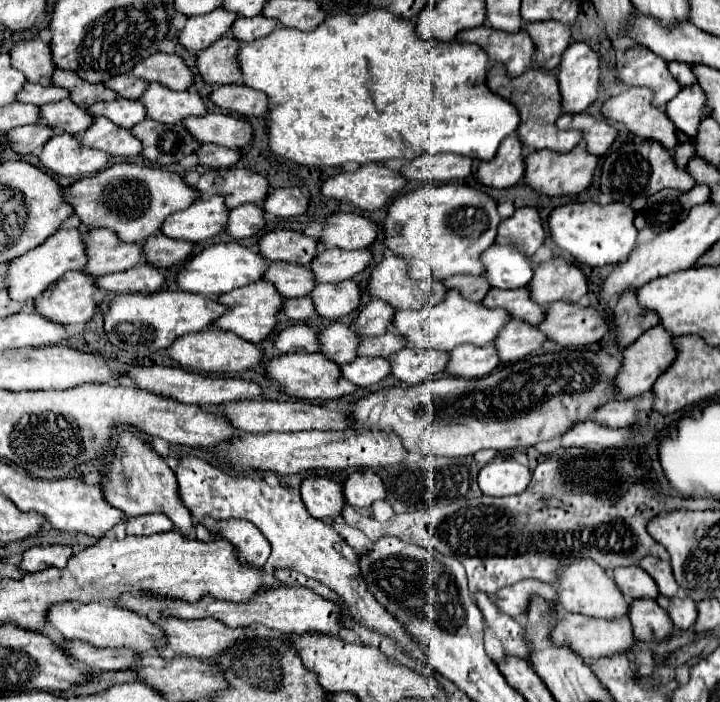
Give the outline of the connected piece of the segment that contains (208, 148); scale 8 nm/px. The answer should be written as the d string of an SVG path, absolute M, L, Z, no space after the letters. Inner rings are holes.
M204 144L204 146L198 148L196 156L198 156L198 162L202 166L232 168L238 162L240 152L238 150L230 150L230 148L222 148L222 146L214 146L214 144Z

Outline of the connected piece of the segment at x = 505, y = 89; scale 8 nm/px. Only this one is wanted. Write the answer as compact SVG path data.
M494 64L486 76L486 86L510 100L510 104L514 104L520 112L520 126L516 130L520 142L524 148L528 150L552 150L552 152L568 152L572 150L578 142L580 142L580 134L570 130L570 132L564 132L564 130L558 130L554 126L556 118L562 114L562 106L560 106L560 90L558 90L558 82L554 78L554 74L542 70L542 68L530 68L528 72L524 72L522 76L518 78L510 78L504 70L502 64Z

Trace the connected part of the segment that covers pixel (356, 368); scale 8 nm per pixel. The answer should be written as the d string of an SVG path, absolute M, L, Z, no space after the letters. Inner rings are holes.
M356 358L354 362L340 366L340 372L350 384L368 388L390 374L390 364L386 358Z

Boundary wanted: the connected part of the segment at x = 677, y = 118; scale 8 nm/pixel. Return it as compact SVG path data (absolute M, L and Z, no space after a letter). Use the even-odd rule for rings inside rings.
M698 84L682 88L668 104L666 104L666 116L674 122L674 126L684 132L686 136L694 138L698 122L704 118L702 106L704 106L704 92Z

